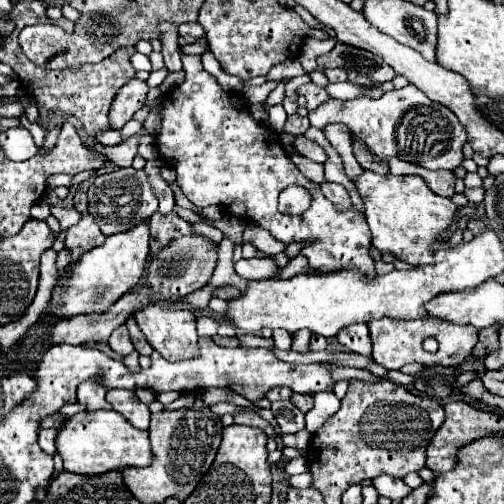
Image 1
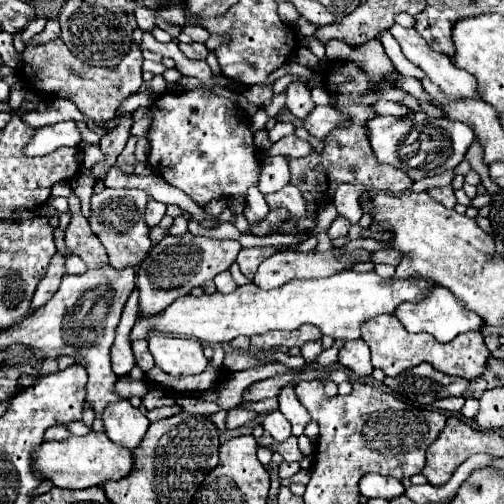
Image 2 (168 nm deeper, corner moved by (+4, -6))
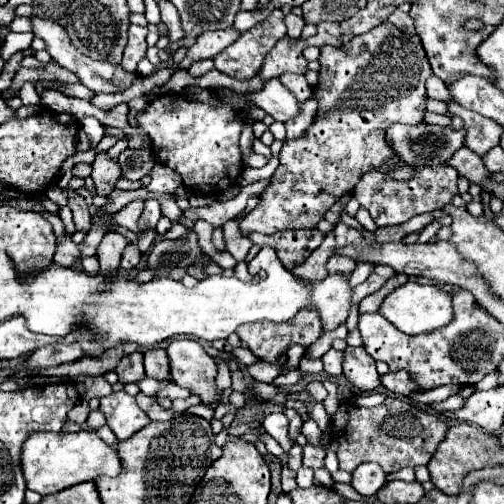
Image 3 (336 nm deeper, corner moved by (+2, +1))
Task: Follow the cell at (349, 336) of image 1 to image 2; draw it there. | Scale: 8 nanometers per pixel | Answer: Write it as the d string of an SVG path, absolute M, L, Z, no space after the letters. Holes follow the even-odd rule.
M362 338L344 342L338 354L340 364L350 368L358 376L368 376L372 372L372 362L370 362L370 348Z

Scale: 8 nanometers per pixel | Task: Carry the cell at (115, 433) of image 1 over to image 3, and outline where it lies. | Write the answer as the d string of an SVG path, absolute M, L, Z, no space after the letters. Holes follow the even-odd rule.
M94 431L78 433L32 433L22 445L22 473L26 487L40 495L52 495L72 485L94 481L98 475L116 477L120 473L120 459L114 447L106 445Z

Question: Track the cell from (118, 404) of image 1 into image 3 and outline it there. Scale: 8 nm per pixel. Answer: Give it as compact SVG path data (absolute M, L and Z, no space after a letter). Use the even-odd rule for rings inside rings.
M124 391L100 399L100 409L106 415L106 425L114 431L118 441L124 441L150 423L148 415L136 405L136 399Z

